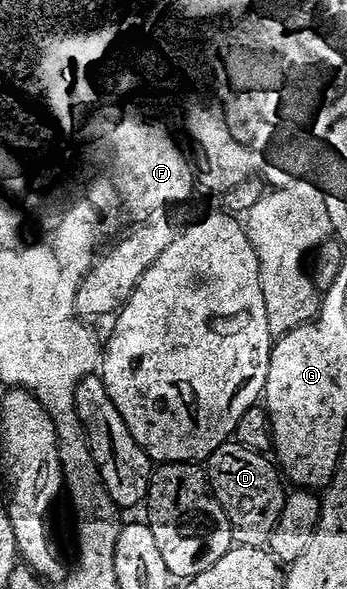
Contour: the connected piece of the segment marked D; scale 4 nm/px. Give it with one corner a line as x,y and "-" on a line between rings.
224,442
206,457
207,482
215,501
229,518
231,539
235,544
264,547
273,534
273,526
277,526
277,518
281,518
285,480
280,469
267,458
264,453
255,452
238,442

